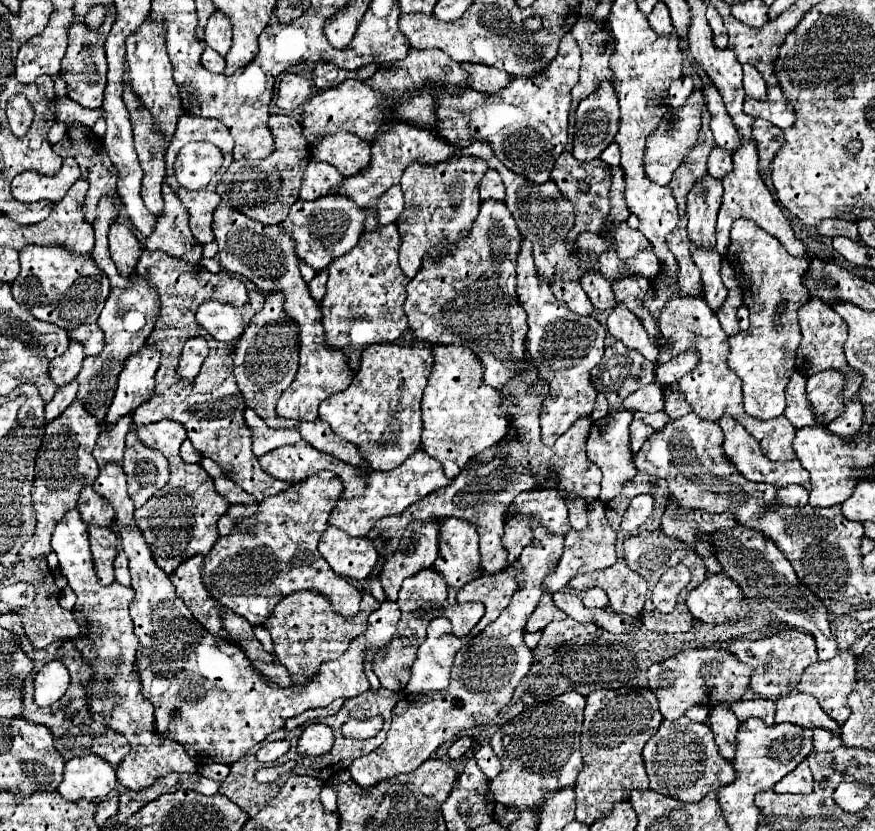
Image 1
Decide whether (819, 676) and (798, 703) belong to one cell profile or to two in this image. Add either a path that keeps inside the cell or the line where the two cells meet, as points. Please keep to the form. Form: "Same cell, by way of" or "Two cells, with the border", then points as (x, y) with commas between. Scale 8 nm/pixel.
Two cells, with the border (795, 691), (814, 696), (820, 708), (832, 720), (835, 720), (839, 727)

